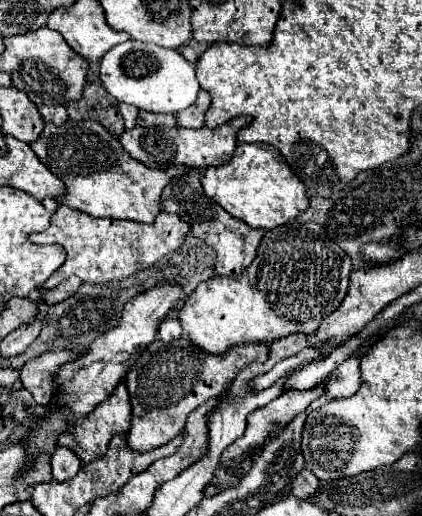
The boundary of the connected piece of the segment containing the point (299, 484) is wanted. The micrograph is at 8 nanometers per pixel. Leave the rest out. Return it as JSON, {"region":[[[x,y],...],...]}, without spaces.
{"region":[[[307,468],[301,470],[301,474],[297,474],[297,478],[293,482],[291,494],[301,500],[311,500],[313,496],[317,496],[317,492],[319,492],[319,480]]]}

